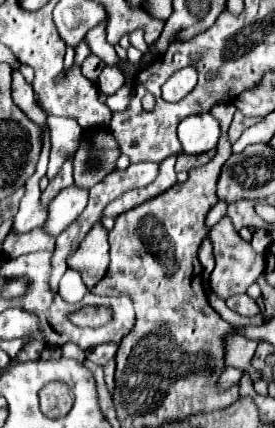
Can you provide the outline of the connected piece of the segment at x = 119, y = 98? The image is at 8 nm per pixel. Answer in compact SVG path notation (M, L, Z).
M125 83L115 94L109 96L106 100L106 105L112 112L124 111L131 99L132 84Z

